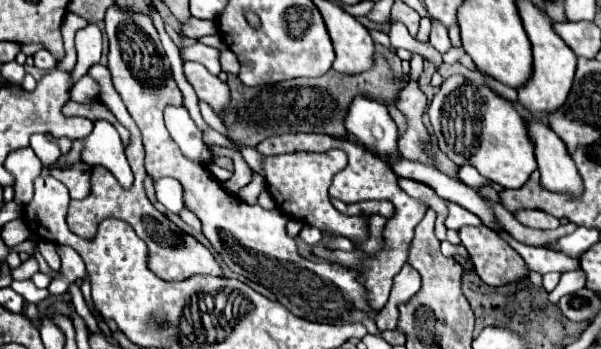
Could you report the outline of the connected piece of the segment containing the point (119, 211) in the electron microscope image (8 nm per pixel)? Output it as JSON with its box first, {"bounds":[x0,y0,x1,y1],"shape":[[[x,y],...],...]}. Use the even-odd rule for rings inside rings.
{"bounds":[68,64,224,280],"shape":[[[96,64],[90,68],[88,76],[92,76],[98,84],[100,84],[100,96],[98,100],[108,106],[112,110],[112,114],[116,116],[116,120],[126,126],[130,130],[130,146],[126,148],[126,158],[130,162],[132,174],[134,174],[134,184],[130,188],[122,188],[118,184],[118,180],[114,178],[112,172],[108,172],[102,166],[96,166],[92,172],[92,192],[90,196],[86,196],[84,200],[70,200],[68,206],[68,228],[78,234],[80,238],[92,240],[94,234],[97,233],[98,224],[106,218],[120,218],[124,222],[128,222],[134,232],[138,234],[138,238],[142,238],[148,246],[148,266],[154,274],[158,274],[158,278],[162,280],[186,280],[192,278],[194,274],[206,274],[206,276],[224,276],[222,268],[218,266],[216,258],[210,254],[210,250],[200,244],[194,236],[186,236],[174,222],[170,222],[162,212],[154,210],[154,206],[150,204],[150,200],[144,194],[144,178],[146,178],[146,170],[144,170],[144,146],[142,146],[142,138],[140,132],[134,124],[134,120],[130,118],[126,106],[122,104],[120,96],[116,94],[112,80],[110,80],[110,72],[106,66]]]}

